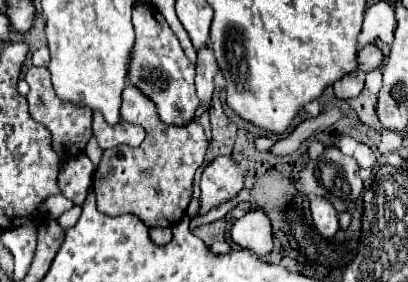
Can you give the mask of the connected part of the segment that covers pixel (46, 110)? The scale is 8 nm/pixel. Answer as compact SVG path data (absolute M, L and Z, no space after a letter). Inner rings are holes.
M31 66L25 74L25 80L29 84L29 94L27 94L27 102L29 102L29 114L31 118L35 118L37 122L41 122L53 136L53 150L57 150L57 154L63 160L69 160L73 156L79 156L85 152L85 146L91 138L91 110L85 110L85 106L73 106L73 102L61 102L61 98L57 98L53 86L51 86L51 78L49 78L49 70L47 68L35 68Z

